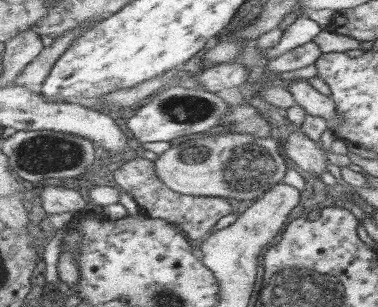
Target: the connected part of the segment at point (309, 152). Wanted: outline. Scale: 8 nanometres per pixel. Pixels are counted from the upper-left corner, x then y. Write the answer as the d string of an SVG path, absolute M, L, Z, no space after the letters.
M294 132L284 147L288 156L308 172L316 175L330 173L327 161L331 159L324 155L321 144L316 143L316 140L310 136L302 132Z

